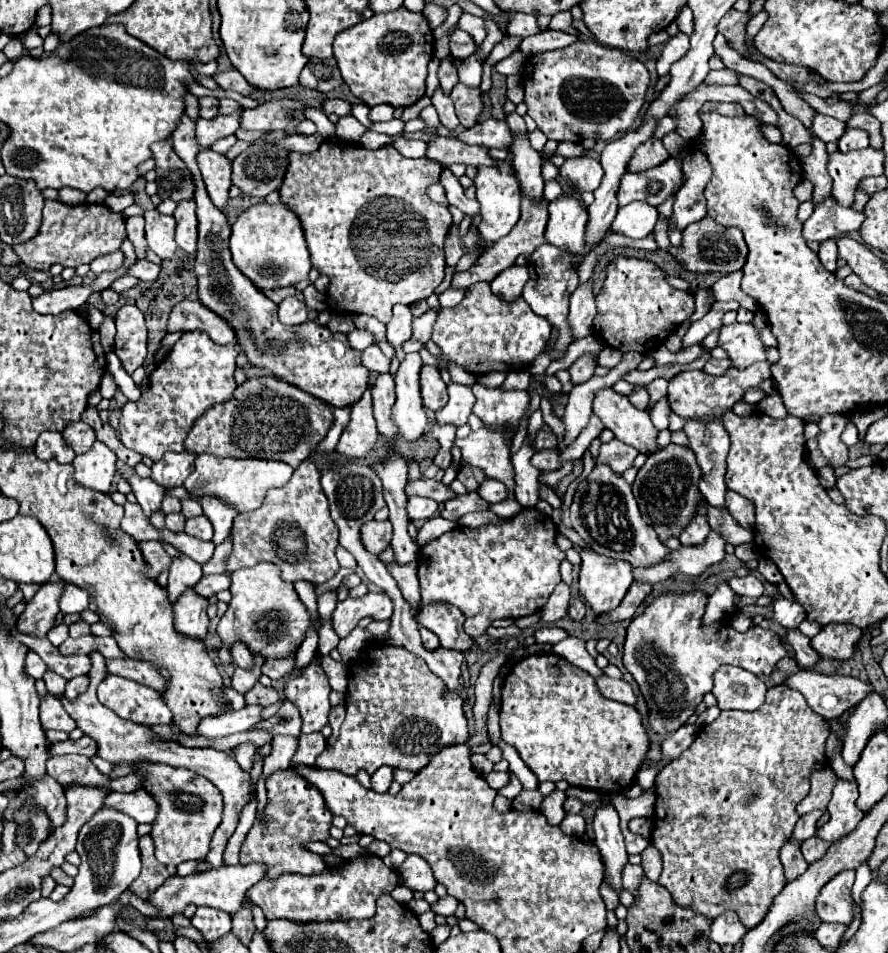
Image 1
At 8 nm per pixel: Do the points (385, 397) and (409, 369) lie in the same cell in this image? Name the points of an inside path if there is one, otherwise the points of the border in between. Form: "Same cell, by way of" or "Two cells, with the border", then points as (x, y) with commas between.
Two cells, with the border (393, 375), (393, 379), (395, 382), (396, 401), (392, 408), (392, 422), (396, 423), (397, 436)

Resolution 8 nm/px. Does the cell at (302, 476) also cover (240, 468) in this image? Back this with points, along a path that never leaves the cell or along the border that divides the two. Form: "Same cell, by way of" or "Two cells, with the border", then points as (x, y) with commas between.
Two cells, with the border (238, 514), (248, 513), (261, 507), (267, 491), (273, 487), (282, 487), (285, 483), (288, 483), (288, 480), (293, 476), (294, 468)

